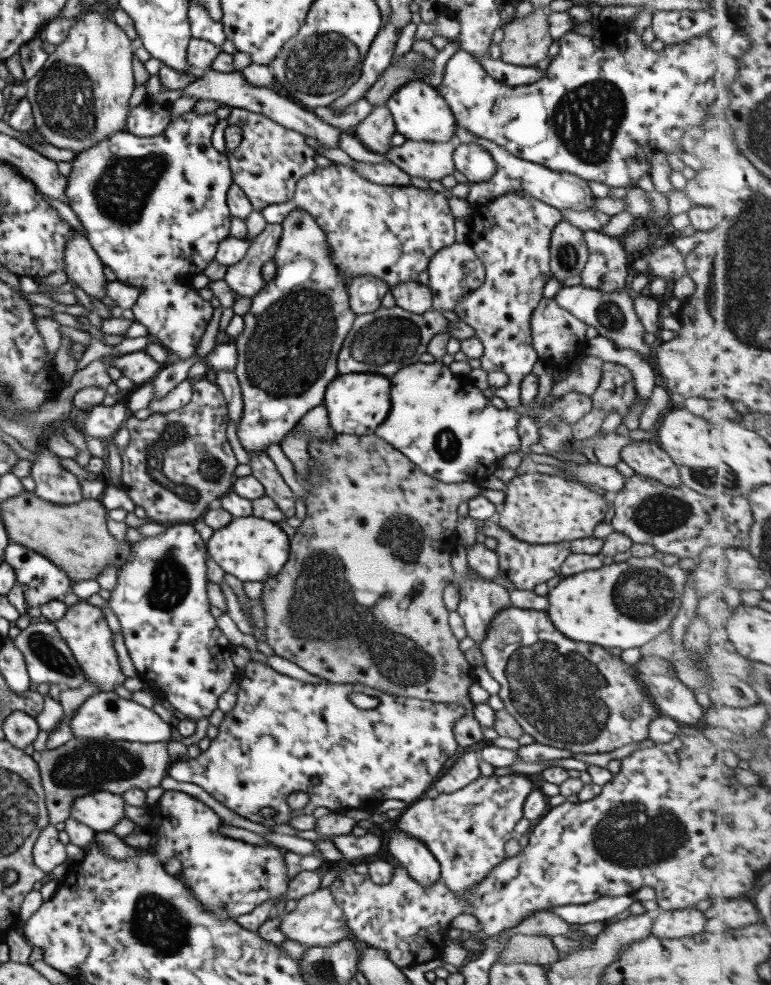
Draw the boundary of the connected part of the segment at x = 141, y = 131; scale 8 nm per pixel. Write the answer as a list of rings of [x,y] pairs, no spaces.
[[[146,98],[131,108],[127,118],[127,132],[138,137],[159,136],[164,133],[169,122],[169,105]]]

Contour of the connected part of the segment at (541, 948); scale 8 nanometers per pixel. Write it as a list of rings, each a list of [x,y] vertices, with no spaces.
[[[516,934],[510,937],[504,950],[500,950],[500,956],[496,962],[520,963],[520,961],[526,961],[526,963],[552,965],[559,960],[559,956],[558,950],[552,943],[552,937]]]

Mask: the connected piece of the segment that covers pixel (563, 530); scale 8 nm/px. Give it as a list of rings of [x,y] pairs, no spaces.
[[[525,473],[507,483],[505,499],[495,518],[512,536],[528,544],[567,544],[592,537],[595,526],[604,520],[609,506],[604,495],[576,481],[543,473]]]

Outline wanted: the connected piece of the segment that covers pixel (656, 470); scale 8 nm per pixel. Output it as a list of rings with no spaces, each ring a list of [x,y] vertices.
[[[655,440],[632,441],[621,450],[621,461],[639,474],[677,487],[682,484],[678,467]]]

